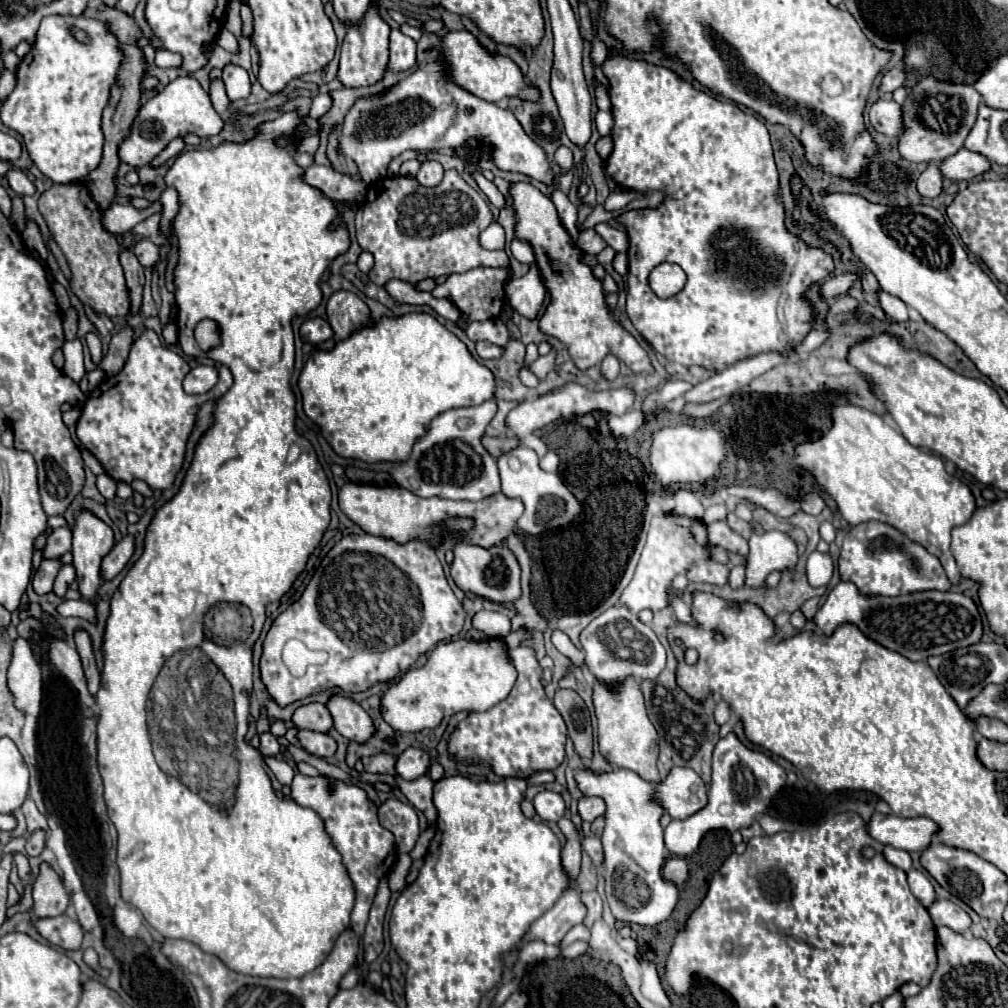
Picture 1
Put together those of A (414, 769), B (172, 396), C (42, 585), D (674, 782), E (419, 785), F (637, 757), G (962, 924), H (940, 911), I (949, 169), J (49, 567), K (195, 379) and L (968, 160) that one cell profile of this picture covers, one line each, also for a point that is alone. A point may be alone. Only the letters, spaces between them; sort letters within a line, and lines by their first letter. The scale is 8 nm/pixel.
A
B
C J
D
E
F
G H
I L
K

